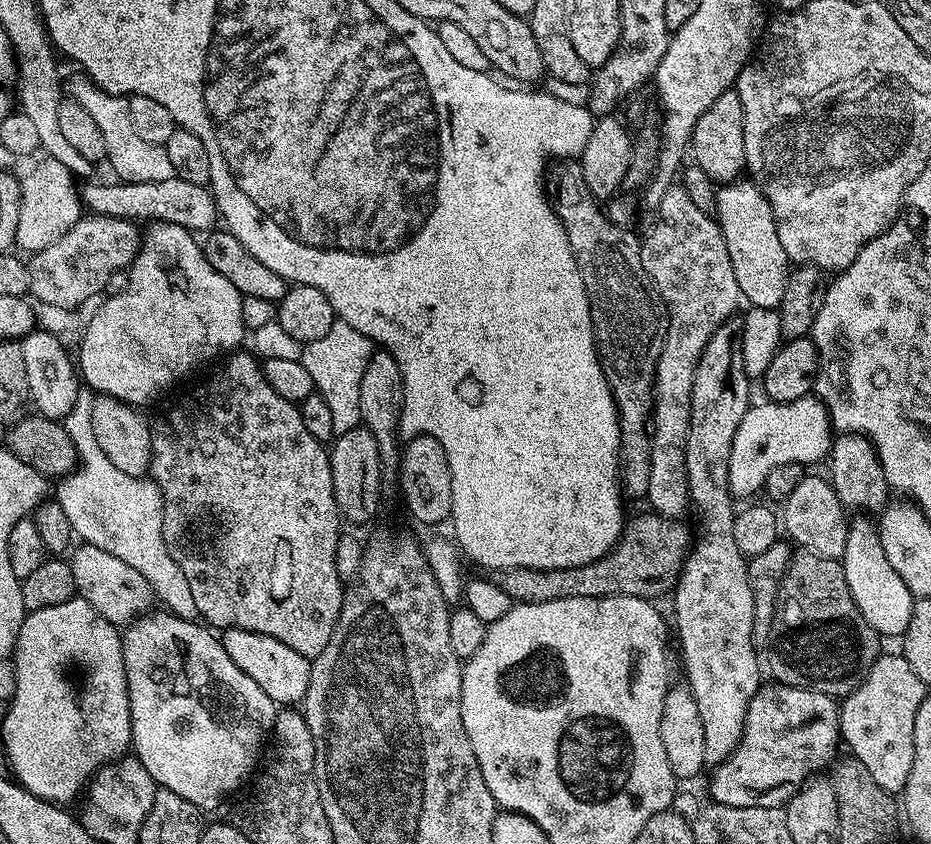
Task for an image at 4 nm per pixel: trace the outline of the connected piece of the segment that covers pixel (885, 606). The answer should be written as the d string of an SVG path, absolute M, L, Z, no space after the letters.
M855 513L849 517L846 545L840 561L851 597L863 620L881 637L901 637L909 625L914 597L886 559L877 525L867 513Z

